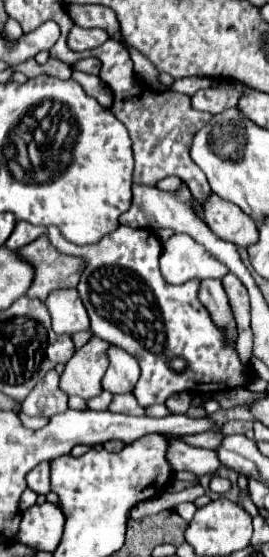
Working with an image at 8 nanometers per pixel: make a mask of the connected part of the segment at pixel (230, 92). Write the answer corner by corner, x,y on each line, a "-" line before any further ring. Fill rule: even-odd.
235,82
233,86
219,86
219,88
207,88
199,90
191,98
191,106
195,110
211,112
211,114
221,114
223,110
229,110
238,104
238,100
245,89
245,85

